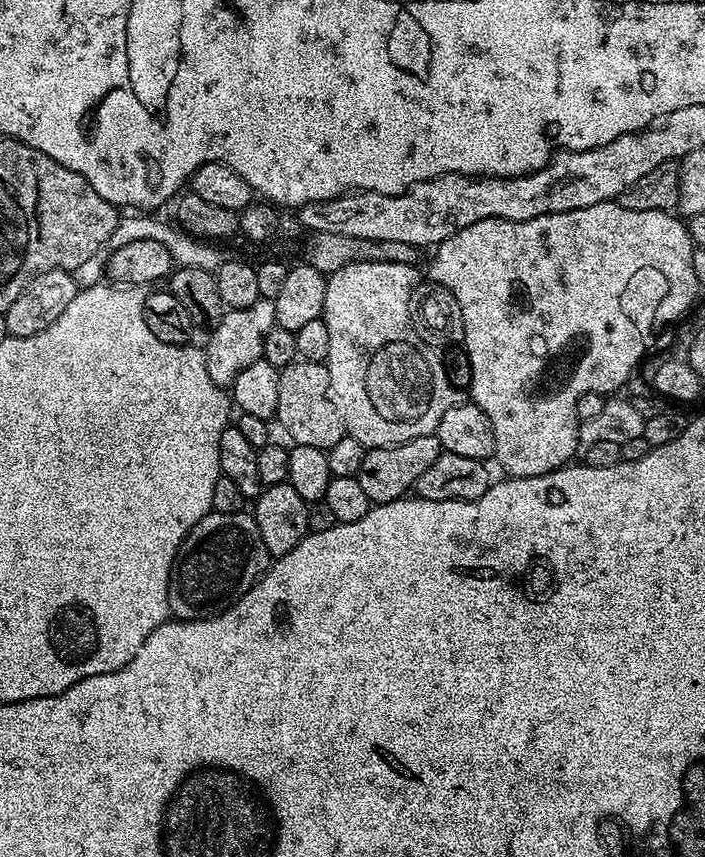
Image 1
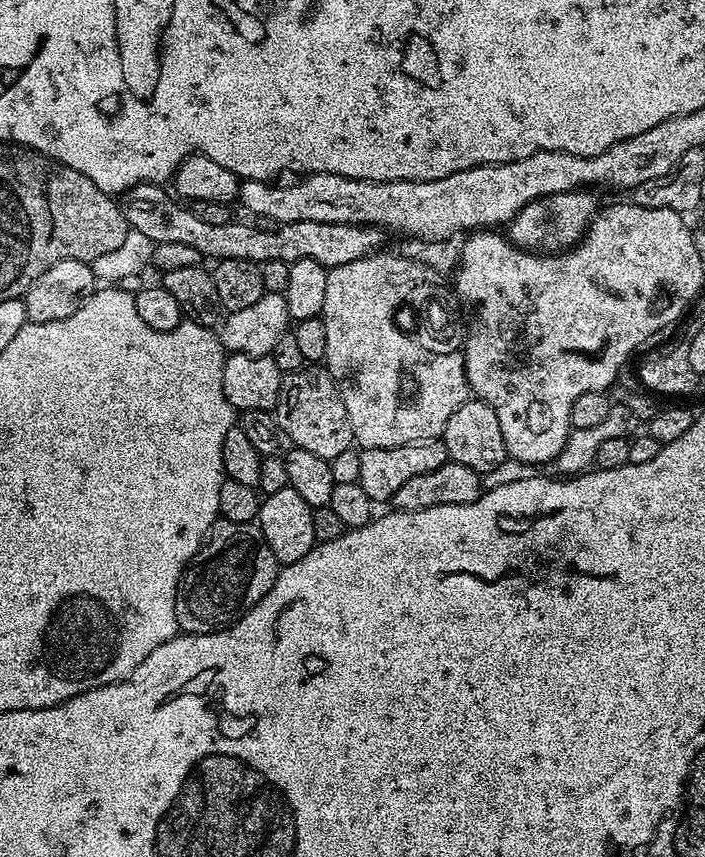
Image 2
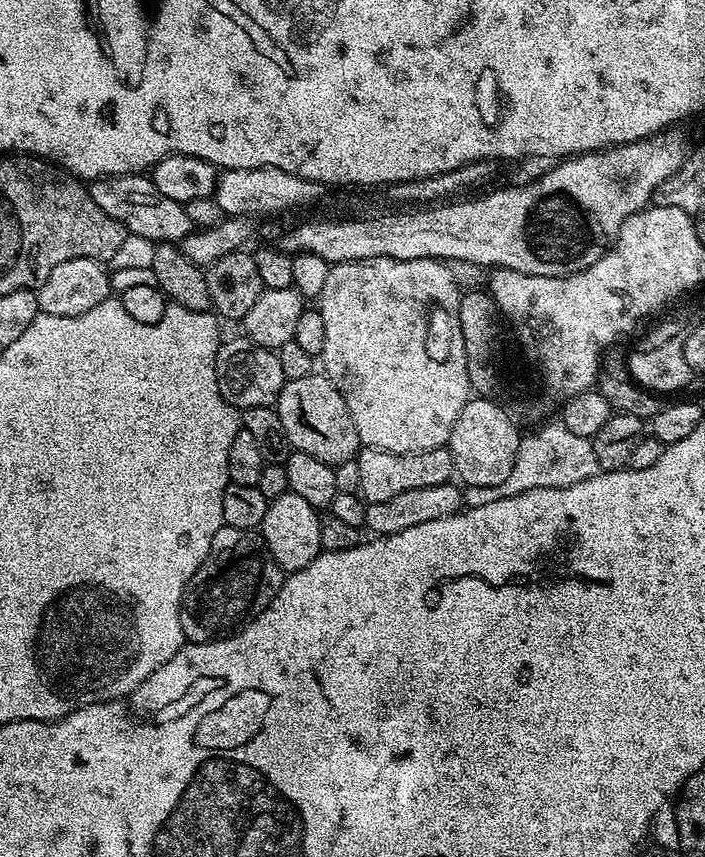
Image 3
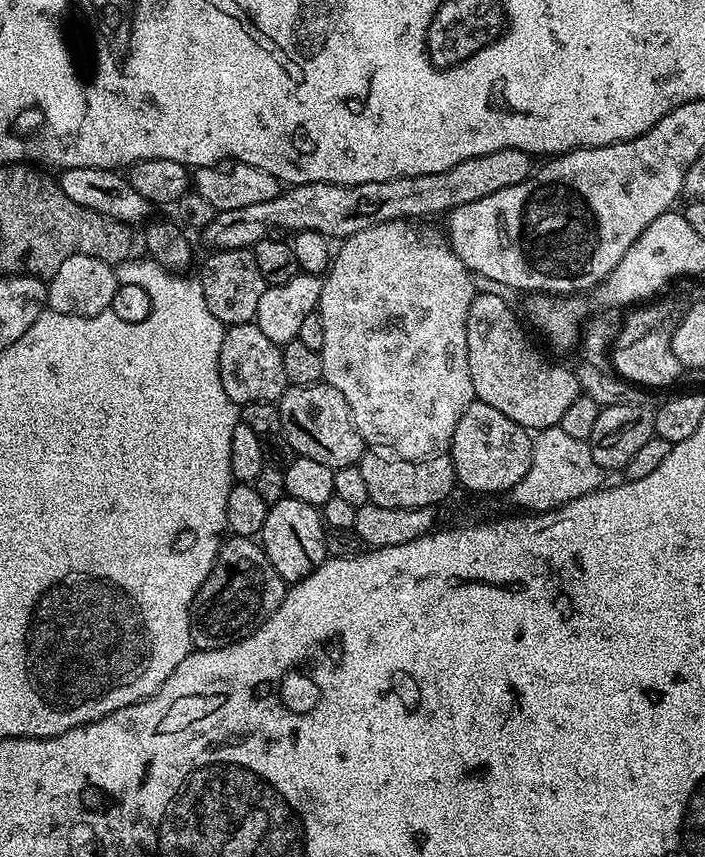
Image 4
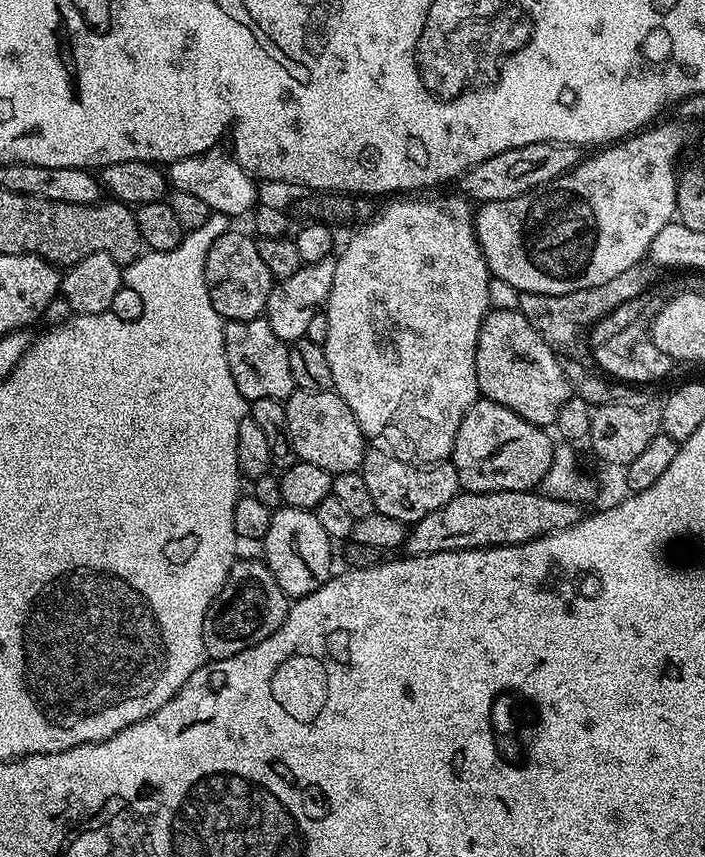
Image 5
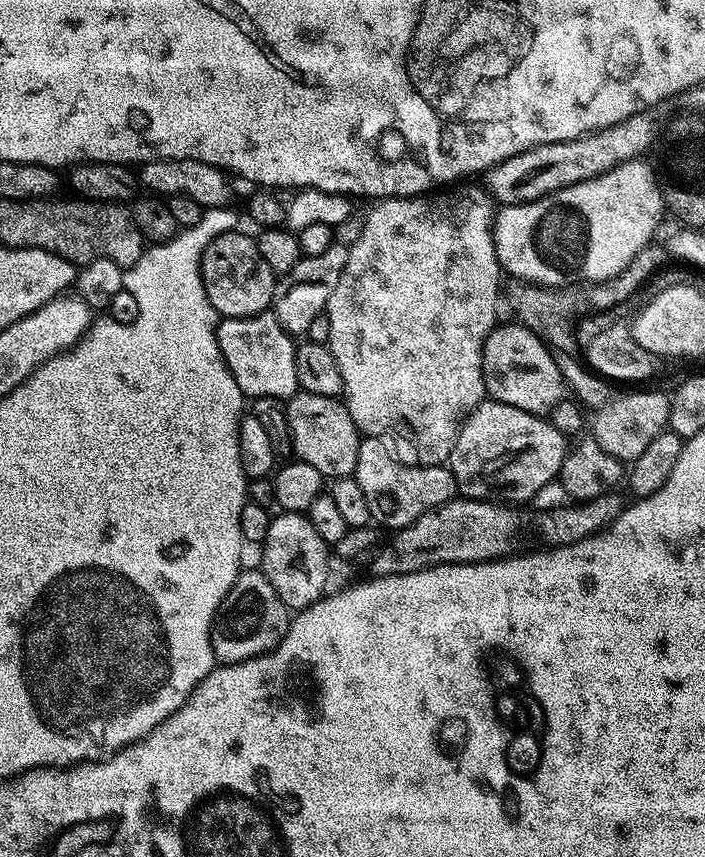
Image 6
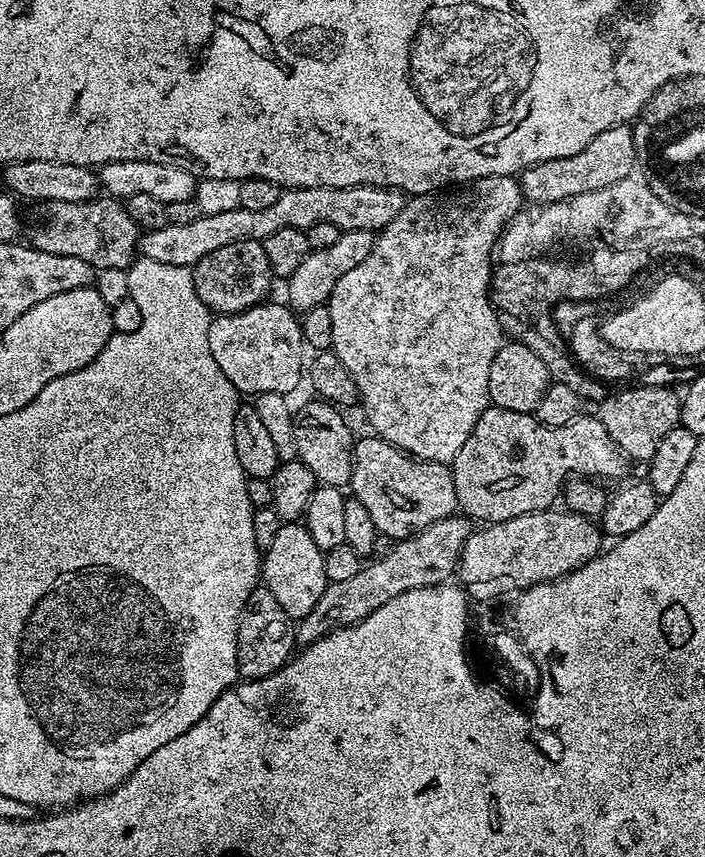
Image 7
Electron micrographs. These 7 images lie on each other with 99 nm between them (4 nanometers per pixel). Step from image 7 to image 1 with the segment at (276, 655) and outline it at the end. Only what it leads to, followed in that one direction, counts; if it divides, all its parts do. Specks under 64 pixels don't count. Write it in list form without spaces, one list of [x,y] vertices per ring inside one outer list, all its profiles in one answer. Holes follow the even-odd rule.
[[[247,511],[235,512],[234,514],[222,514],[221,512],[207,512],[200,519],[198,526],[194,526],[188,532],[188,536],[180,544],[180,549],[176,551],[176,561],[172,563],[172,573],[170,574],[170,582],[168,583],[168,610],[169,613],[177,620],[204,620],[207,616],[216,616],[220,612],[224,612],[231,604],[236,603],[242,598],[242,594],[246,594],[256,585],[257,580],[268,571],[270,557],[266,550],[266,542],[262,542],[262,534],[256,525],[255,515],[249,514]]]

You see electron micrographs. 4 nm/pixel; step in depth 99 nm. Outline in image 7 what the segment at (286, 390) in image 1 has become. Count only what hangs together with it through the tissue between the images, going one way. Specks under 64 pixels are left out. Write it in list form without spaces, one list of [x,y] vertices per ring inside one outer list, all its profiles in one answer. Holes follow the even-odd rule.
[[[312,398],[309,404],[295,409],[294,442],[296,455],[306,466],[310,466],[317,485],[325,484],[341,490],[352,483],[352,450],[354,435],[352,428],[344,421],[345,413],[327,400]]]

